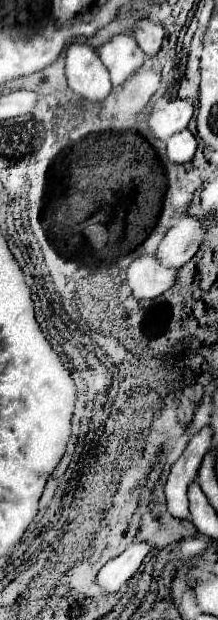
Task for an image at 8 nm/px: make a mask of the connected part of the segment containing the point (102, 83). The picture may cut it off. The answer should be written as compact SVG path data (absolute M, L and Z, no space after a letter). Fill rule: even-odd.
M72 44L66 50L66 78L72 92L88 102L104 102L112 90L98 52L86 44Z

